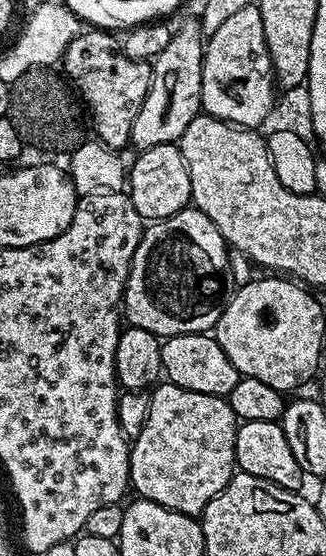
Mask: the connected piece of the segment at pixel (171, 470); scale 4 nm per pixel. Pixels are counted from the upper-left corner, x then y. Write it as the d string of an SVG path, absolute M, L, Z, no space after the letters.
M161 383L149 393L149 410L147 411L147 423L143 427L143 431L139 431L137 437L132 438L131 448L129 450L129 484L132 492L138 498L154 501L163 507L167 507L171 511L179 511L188 517L200 518L201 513L207 507L207 503L211 503L211 499L215 499L215 495L219 495L219 491L223 491L223 487L227 487L227 483L234 475L237 469L237 460L235 459L235 435L238 427L237 416L235 411L231 411L228 400L224 397L216 397L215 395L203 395L199 391L187 391L178 385L170 385Z

